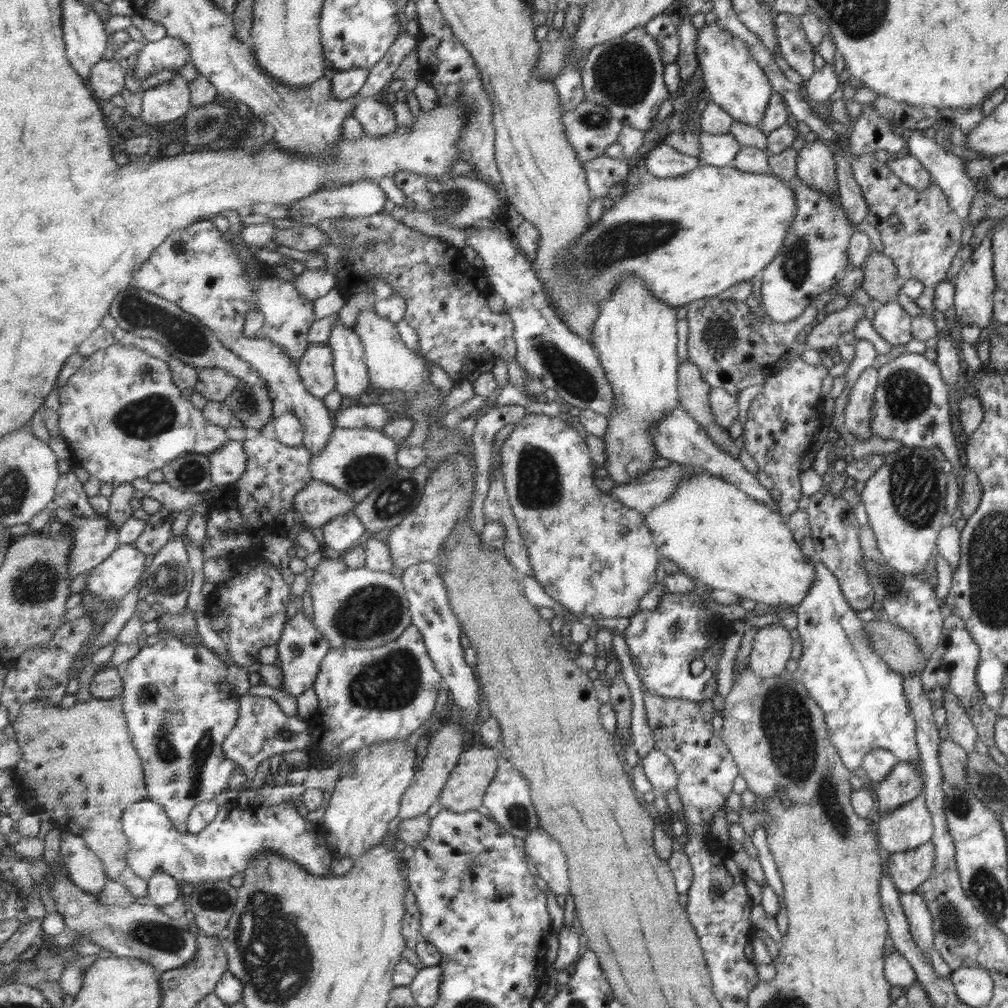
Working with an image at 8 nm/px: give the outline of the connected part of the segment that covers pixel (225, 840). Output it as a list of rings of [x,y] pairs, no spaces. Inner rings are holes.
[[[147,800],[136,802],[126,808],[122,816],[122,825],[130,844],[127,855],[128,874],[135,874],[147,882],[156,876],[158,870],[168,872],[179,882],[191,884],[193,888],[207,880],[228,881],[233,876],[237,876],[239,872],[248,870],[250,862],[256,856],[260,856],[264,850],[272,850],[272,852],[276,852],[289,860],[294,860],[311,874],[319,876],[329,874],[329,868],[334,862],[333,859],[339,859],[334,858],[334,852],[326,841],[327,831],[325,831],[324,825],[311,823],[305,816],[301,816],[292,800],[272,807],[252,805],[245,809],[239,808],[237,800],[225,803],[219,808],[217,820],[213,820],[203,830],[203,836],[185,836],[186,834],[183,834],[181,830],[177,830],[162,804]]]

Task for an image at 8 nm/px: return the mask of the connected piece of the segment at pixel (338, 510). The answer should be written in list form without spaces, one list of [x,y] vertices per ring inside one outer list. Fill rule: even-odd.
[[[311,480],[311,482],[295,495],[294,508],[300,514],[302,523],[306,526],[318,530],[325,526],[332,518],[340,514],[354,512],[359,504],[353,497],[352,493],[345,492],[339,488],[335,488],[332,484],[321,482],[320,480]]]

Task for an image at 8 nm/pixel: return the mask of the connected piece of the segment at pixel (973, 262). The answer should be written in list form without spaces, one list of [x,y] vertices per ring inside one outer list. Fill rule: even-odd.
[[[988,232],[977,248],[972,250],[970,256],[951,280],[954,286],[955,318],[960,325],[975,325],[980,329],[987,326],[992,317],[992,294],[994,291],[994,278],[992,271],[992,252],[990,251],[991,233]]]

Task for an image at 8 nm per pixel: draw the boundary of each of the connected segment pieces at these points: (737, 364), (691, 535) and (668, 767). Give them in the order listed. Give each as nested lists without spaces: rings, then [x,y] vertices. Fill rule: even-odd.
[[[832,286],[828,292],[813,297],[799,316],[783,323],[771,320],[765,313],[760,320],[741,301],[730,301],[720,296],[693,301],[687,305],[686,312],[690,326],[690,361],[699,369],[703,380],[711,389],[723,388],[729,394],[737,395],[743,388],[759,384],[773,374],[773,364],[795,346],[795,336],[799,334],[799,330],[812,323],[815,314],[821,312],[836,293],[837,286]],[[750,320],[755,327],[749,327]]]
[[[703,469],[693,473],[686,483],[678,486],[671,498],[654,506],[645,515],[649,528],[653,530],[653,542],[659,549],[660,557],[673,561],[681,568],[680,572],[703,583],[707,588],[727,591],[755,603],[794,609],[813,584],[817,560],[814,556],[805,558],[804,553],[800,552],[791,531],[786,527],[786,516],[777,511],[771,512],[734,484],[718,479]]]
[[[656,747],[644,758],[642,768],[654,794],[665,796],[673,788],[678,790],[679,775],[672,760]]]

